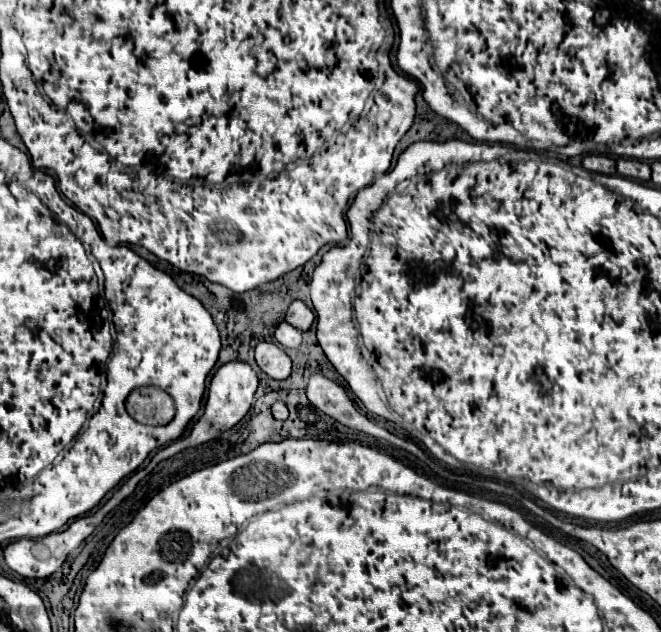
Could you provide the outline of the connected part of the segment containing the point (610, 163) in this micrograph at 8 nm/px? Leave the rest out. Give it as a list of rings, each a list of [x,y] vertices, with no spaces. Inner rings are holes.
[[[586,156],[582,160],[582,166],[590,172],[600,174],[616,174],[616,160],[610,156]]]

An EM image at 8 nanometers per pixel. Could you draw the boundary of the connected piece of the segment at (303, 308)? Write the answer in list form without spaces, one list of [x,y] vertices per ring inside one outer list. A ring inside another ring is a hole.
[[[294,300],[286,312],[286,320],[298,330],[308,330],[314,322],[314,312],[302,300]]]

